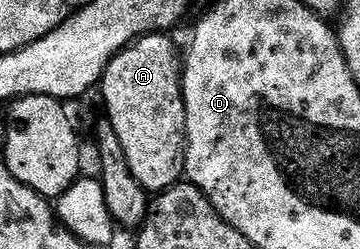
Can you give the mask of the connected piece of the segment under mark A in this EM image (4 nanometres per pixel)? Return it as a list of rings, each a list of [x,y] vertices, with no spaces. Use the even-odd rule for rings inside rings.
[[[165,31],[142,33],[109,60],[101,73],[99,90],[105,104],[104,116],[119,137],[127,159],[129,173],[146,191],[160,191],[182,180],[185,167],[185,108],[181,98],[179,49]]]

